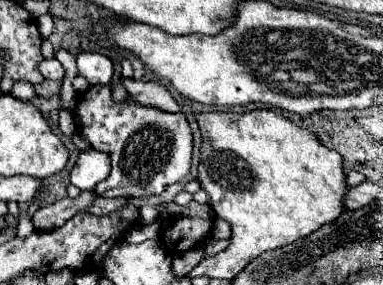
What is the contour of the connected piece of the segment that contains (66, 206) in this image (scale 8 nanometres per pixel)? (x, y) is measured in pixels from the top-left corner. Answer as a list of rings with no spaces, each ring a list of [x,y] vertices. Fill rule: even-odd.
[[[81,193],[79,199],[63,199],[63,201],[57,201],[49,207],[41,207],[33,217],[31,217],[31,223],[37,231],[51,231],[51,229],[57,229],[61,227],[67,219],[71,219],[75,213],[87,209],[91,203],[93,203],[95,195],[91,193]]]

